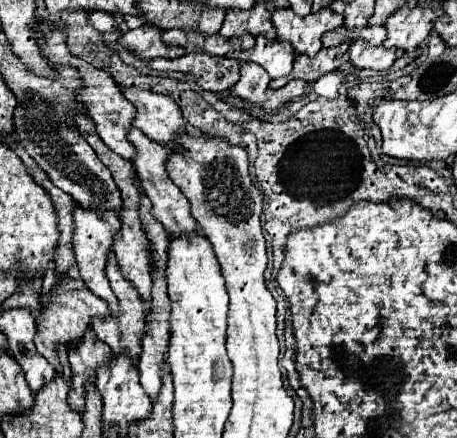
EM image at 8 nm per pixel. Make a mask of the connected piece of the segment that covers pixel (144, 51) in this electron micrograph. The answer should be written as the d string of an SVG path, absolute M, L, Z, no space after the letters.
M142 25L138 29L126 31L120 39L122 45L126 45L134 55L142 59L154 59L154 57L172 57L172 55L184 55L186 49L170 47L162 41L162 29L156 25Z

